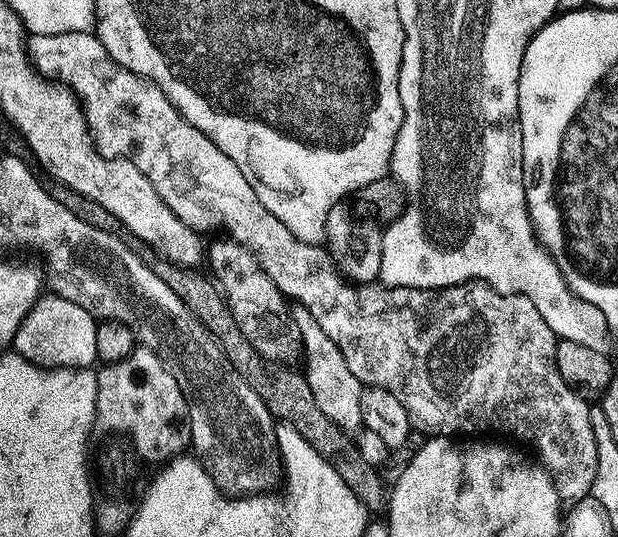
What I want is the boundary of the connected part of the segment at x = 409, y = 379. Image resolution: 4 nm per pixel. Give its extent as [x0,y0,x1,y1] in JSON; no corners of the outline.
[26,31,597,501]

